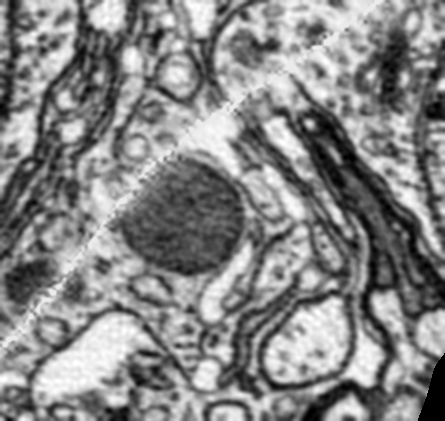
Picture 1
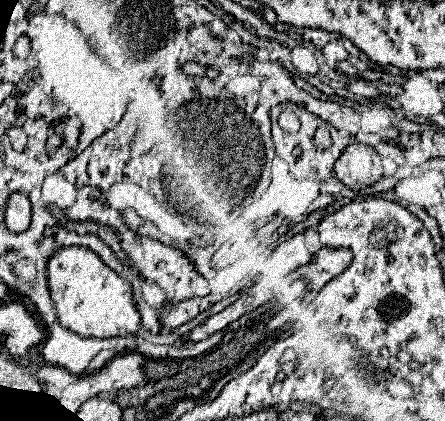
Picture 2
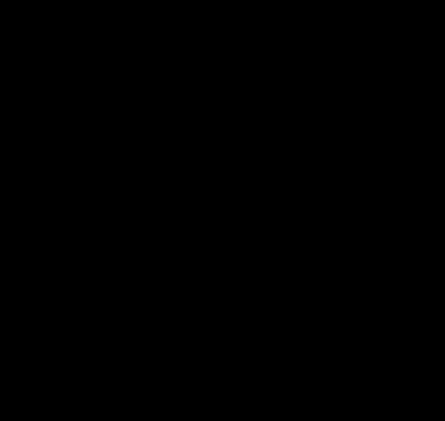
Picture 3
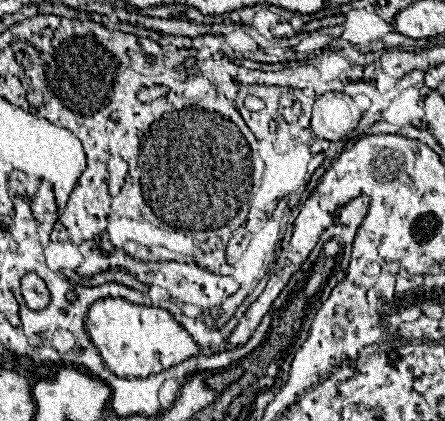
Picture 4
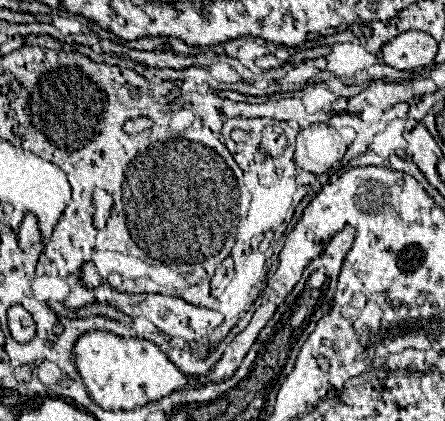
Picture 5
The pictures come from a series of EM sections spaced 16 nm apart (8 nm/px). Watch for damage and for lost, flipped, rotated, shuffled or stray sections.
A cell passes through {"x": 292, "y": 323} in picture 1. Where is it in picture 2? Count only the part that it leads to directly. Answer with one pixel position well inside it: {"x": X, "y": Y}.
{"x": 90, "y": 299}

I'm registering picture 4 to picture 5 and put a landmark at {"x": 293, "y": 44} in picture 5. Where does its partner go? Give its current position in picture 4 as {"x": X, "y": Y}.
{"x": 308, "y": 12}

